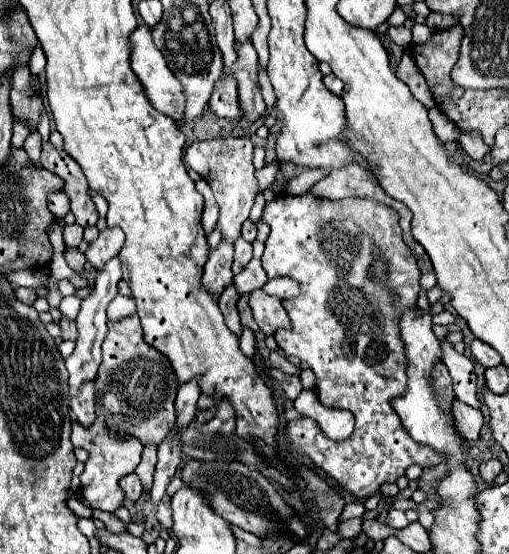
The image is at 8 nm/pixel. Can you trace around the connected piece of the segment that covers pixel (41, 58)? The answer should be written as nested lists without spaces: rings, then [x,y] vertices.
[[[37,45],[29,61],[30,71],[33,74],[40,75],[44,72],[46,66],[46,57],[40,45]]]

